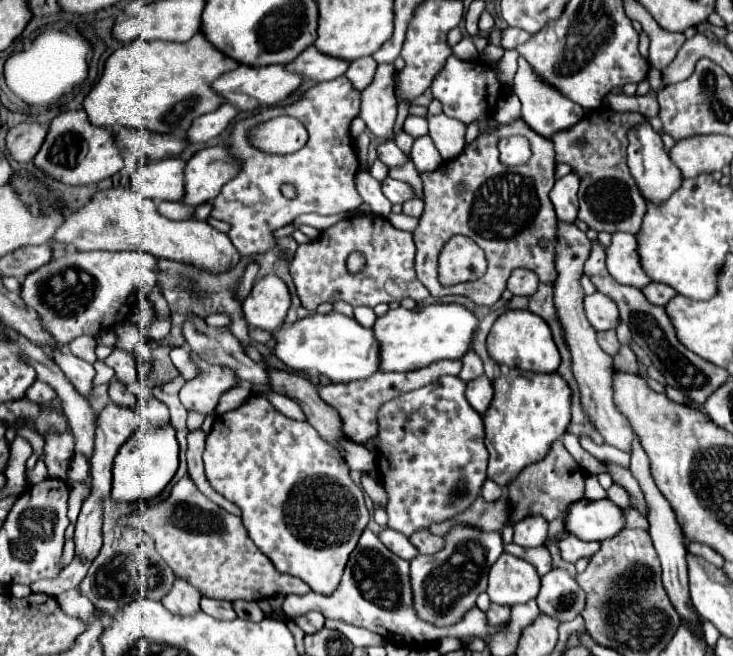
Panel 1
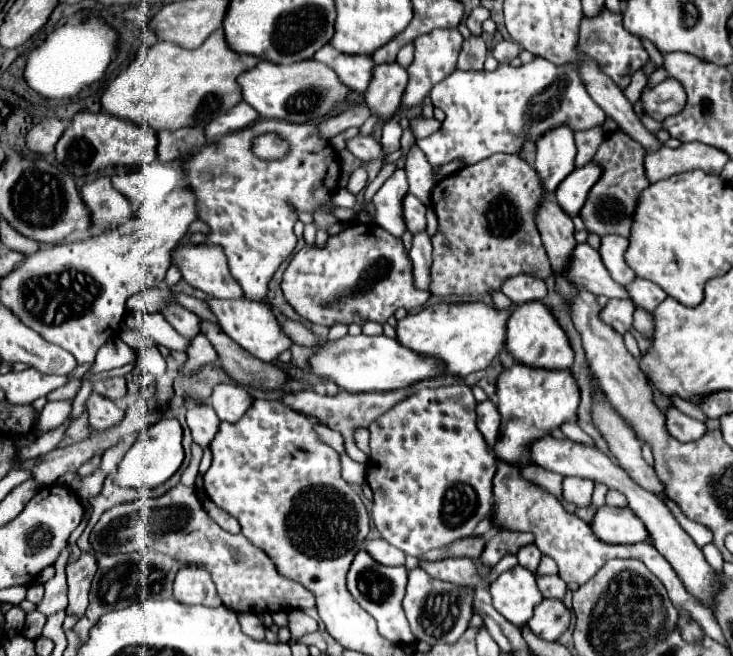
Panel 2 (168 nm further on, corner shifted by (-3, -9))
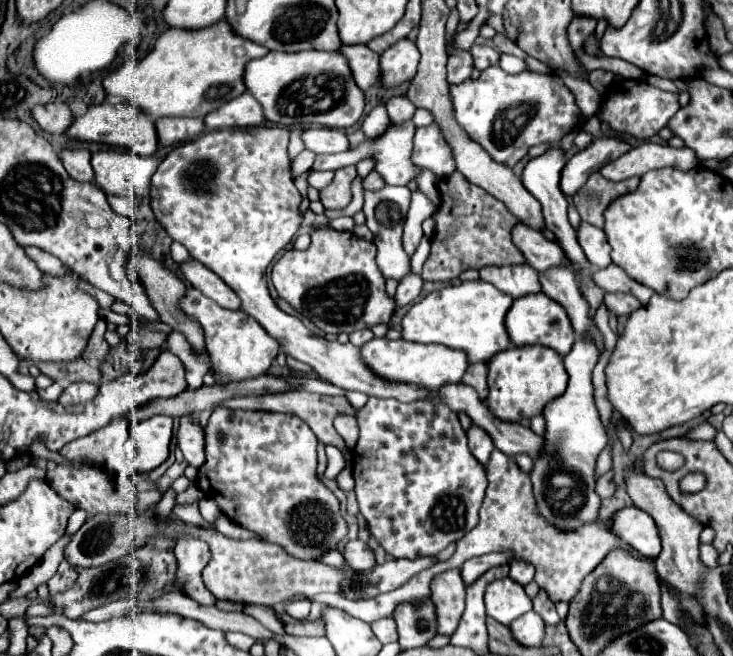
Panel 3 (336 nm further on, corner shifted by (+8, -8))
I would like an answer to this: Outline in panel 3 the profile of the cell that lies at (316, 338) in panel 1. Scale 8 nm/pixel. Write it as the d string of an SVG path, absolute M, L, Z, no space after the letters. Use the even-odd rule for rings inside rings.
M374 338L362 346L362 356L364 362L386 380L422 384L432 390L440 388L444 382L460 382L468 368L468 356L464 354L464 350L452 350L442 344L418 344L408 342L404 338L400 340Z

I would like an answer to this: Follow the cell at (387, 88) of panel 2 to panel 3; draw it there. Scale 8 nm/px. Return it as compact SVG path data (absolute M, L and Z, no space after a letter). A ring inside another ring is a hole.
M402 38L382 52L382 84L392 88L406 80L412 80L418 66L418 48L412 40Z

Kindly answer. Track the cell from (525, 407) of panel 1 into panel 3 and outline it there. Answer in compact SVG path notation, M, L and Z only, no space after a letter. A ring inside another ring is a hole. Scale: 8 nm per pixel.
M516 346L494 354L488 362L488 408L500 420L516 422L542 414L544 406L564 394L568 374L562 356L546 346Z

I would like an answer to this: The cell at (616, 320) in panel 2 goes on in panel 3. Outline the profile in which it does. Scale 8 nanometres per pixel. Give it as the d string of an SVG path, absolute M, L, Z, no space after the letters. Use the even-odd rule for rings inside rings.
M614 292L614 294L606 294L604 296L604 304L610 312L614 312L616 316L628 316L632 314L634 310L638 310L642 304L636 296L632 294L622 294L622 292Z

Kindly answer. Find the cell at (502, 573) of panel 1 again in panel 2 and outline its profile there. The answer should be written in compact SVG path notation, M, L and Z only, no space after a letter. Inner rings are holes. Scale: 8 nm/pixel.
M519 565L501 573L489 587L489 593L493 597L493 607L519 627L531 619L535 605L543 599L533 573Z

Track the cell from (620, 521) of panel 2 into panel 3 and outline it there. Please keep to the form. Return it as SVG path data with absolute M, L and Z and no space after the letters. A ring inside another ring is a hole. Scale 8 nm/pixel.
M624 508L612 516L612 534L622 538L642 556L656 558L660 554L660 534L650 514L640 508Z

